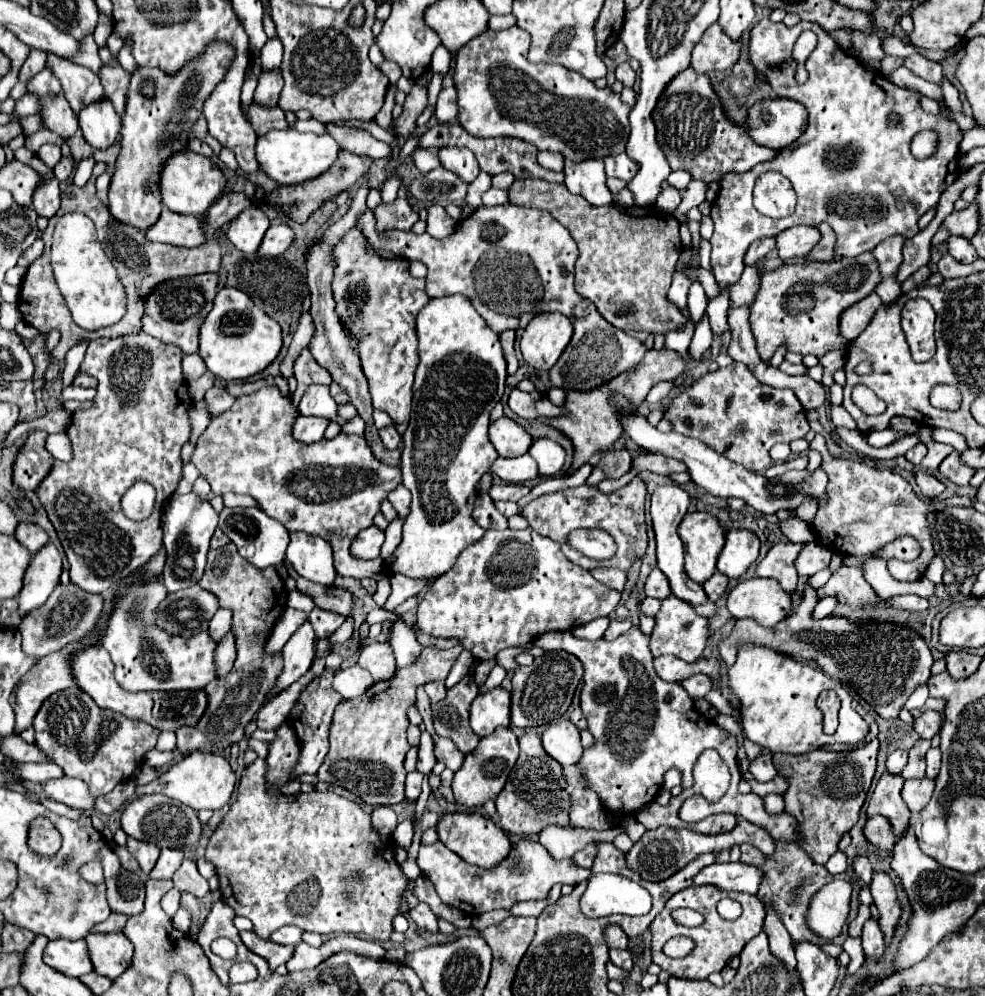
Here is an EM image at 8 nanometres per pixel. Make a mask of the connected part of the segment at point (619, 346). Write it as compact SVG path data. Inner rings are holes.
M482 204L480 208L474 210L474 214L470 214L468 218L464 218L458 224L458 228L452 236L448 236L444 240L434 240L428 234L418 236L414 232L400 232L400 230L392 230L386 236L378 236L374 226L376 226L374 212L366 210L366 214L362 214L358 220L358 228L376 248L390 250L390 252L404 256L408 260L424 262L428 268L426 292L430 298L452 296L452 294L468 296L472 300L472 304L476 306L478 314L498 334L508 328L512 328L512 330L522 328L524 316L534 316L540 310L558 310L564 316L568 316L570 322L574 324L574 336L572 336L572 342L568 344L568 350L564 352L564 356L560 356L556 366L550 370L550 380L558 388L572 388L572 390L598 388L604 384L604 380L610 380L610 378L634 368L646 354L646 346L640 340L636 340L636 338L628 336L626 332L608 324L598 314L596 306L590 300L582 298L574 290L574 262L578 258L576 242L572 240L570 232L556 218L552 218L552 214L548 214L544 210L524 208L524 206L516 206L516 204L504 204L504 206L484 206ZM476 264L478 264L478 272L480 272L478 284L474 280Z

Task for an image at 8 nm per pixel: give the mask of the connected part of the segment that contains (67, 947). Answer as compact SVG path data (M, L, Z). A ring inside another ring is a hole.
M52 940L44 950L44 962L54 970L80 978L94 972L92 960L88 958L86 940Z

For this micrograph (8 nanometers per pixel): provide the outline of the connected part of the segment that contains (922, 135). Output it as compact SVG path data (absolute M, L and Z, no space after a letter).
M922 131L914 136L910 149L914 157L918 159L929 158L936 152L938 136L934 131Z

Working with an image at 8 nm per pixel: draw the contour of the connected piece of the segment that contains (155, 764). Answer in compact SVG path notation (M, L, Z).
M156 749L150 750L144 758L144 763L153 768L159 768L168 761L172 757L172 751L170 752L161 752Z

